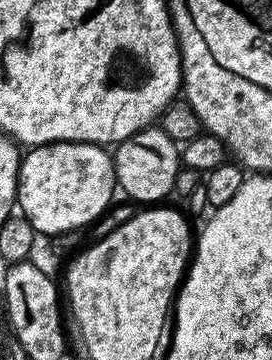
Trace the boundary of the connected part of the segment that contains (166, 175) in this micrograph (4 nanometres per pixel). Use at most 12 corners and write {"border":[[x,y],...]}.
{"border":[[159,126],[115,144],[116,186],[156,205],[182,168]]}

